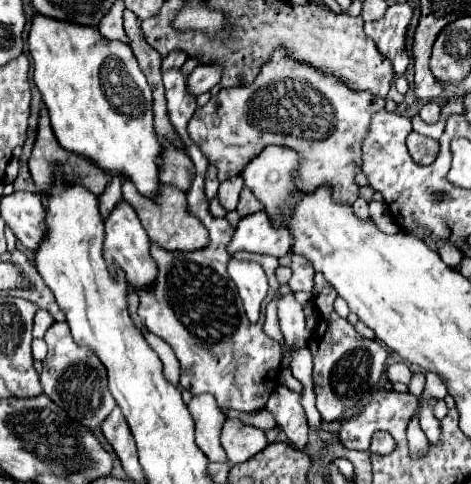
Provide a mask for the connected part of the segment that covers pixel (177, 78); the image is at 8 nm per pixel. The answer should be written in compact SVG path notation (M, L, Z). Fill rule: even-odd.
M180 69L164 71L164 87L168 99L170 121L180 133L186 145L188 157L196 165L196 177L192 181L188 207L202 219L210 231L210 247L206 251L192 251L186 255L170 255L160 247L150 247L154 261L158 263L158 283L150 291L138 291L140 309L138 315L148 331L162 337L180 361L180 385L194 397L200 393L214 395L220 409L236 409L242 413L258 413L266 407L270 393L278 387L278 373L282 361L282 347L262 331L262 323L252 323L242 313L242 305L236 305L236 287L226 273L230 255L226 251L234 227L226 219L218 219L208 209L204 195L204 175L208 161L200 147L190 139L186 125L196 111L196 97L188 91L188 77ZM174 259L174 275L172 275Z

